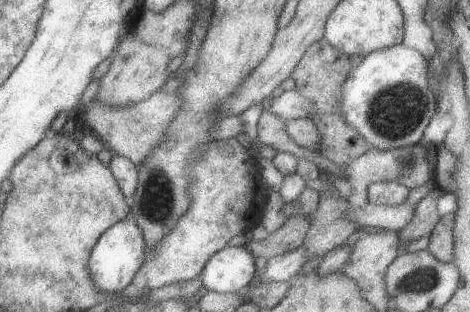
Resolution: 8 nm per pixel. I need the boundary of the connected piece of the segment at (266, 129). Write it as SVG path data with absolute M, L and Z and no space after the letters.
M265 109L259 121L259 139L261 144L272 146L277 152L290 152L298 158L310 160L316 166L326 165L320 153L299 146L288 133L286 120Z

